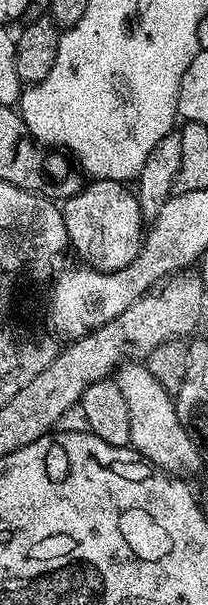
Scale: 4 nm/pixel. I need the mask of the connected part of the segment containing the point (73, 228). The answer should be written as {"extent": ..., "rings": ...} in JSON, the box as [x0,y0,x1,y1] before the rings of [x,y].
{"extent":[60,180,144,273],"rings":[[[91,180],[82,192],[65,198],[60,205],[70,249],[83,257],[85,264],[102,273],[115,273],[138,258],[144,244],[144,218],[135,190],[120,181]]]}

